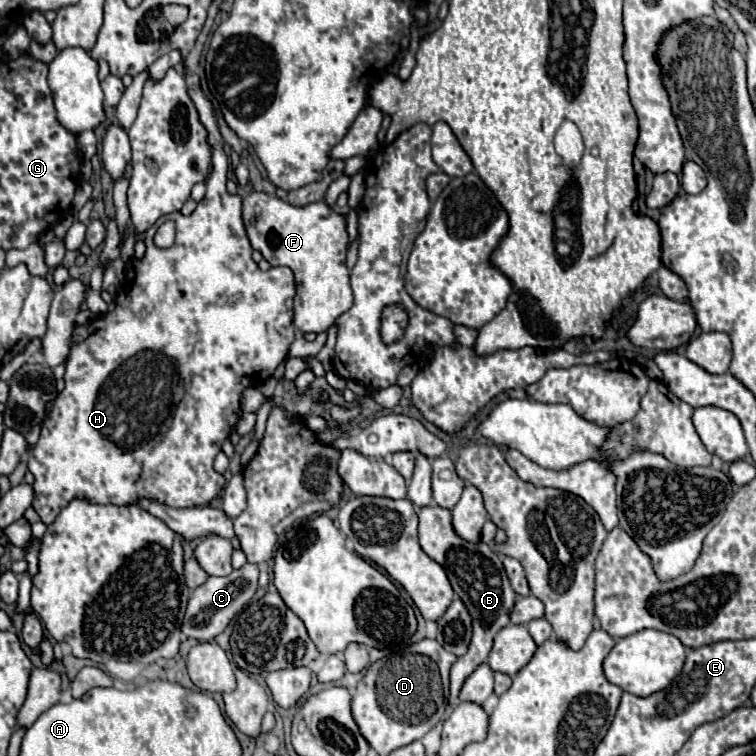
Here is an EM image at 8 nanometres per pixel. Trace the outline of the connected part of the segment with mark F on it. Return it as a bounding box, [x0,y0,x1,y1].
[244,192,352,332]

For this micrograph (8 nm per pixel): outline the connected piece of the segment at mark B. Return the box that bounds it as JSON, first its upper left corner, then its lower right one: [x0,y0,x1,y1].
[418,506,516,702]

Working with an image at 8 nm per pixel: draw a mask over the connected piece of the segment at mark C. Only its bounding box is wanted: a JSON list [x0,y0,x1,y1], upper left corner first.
[182,564,258,642]

